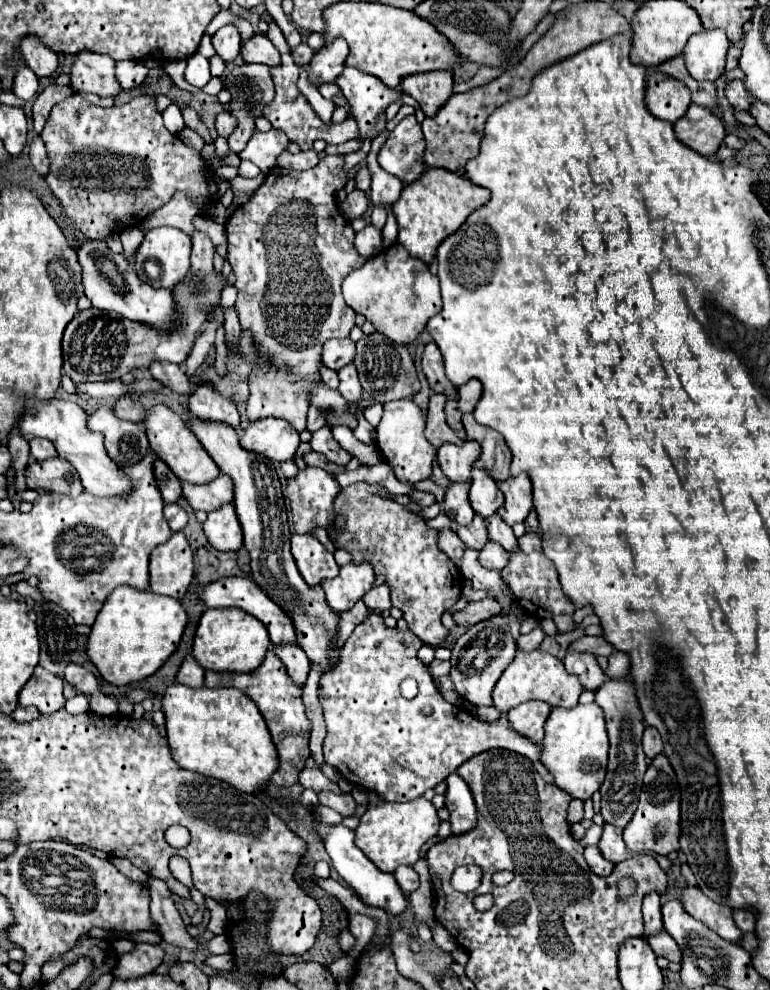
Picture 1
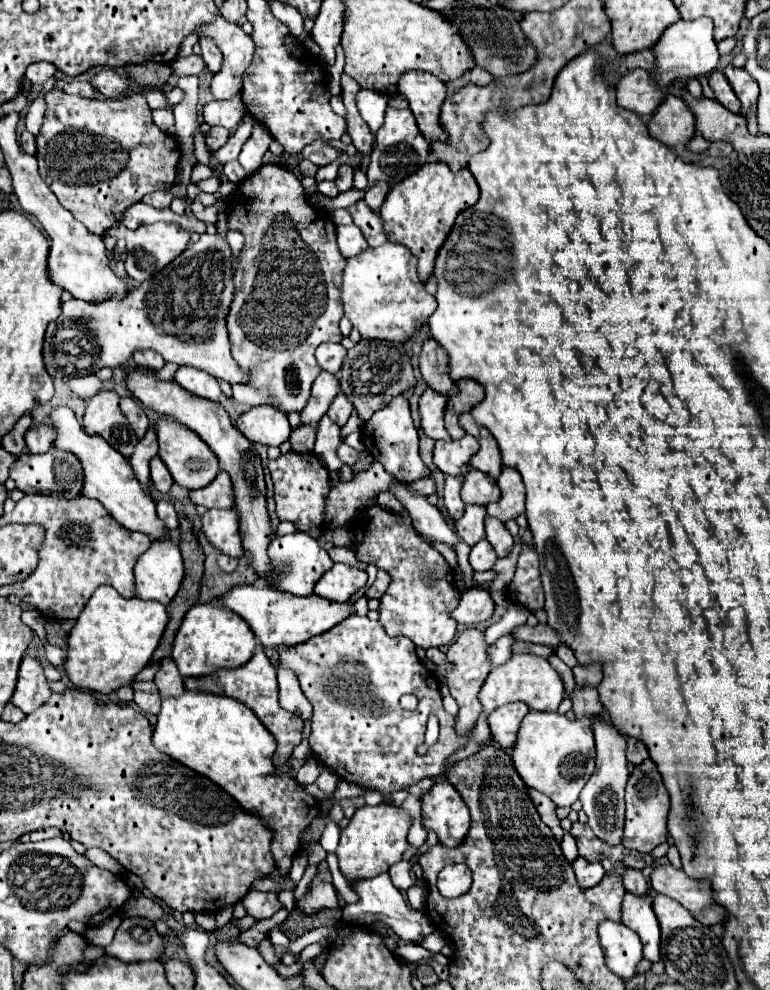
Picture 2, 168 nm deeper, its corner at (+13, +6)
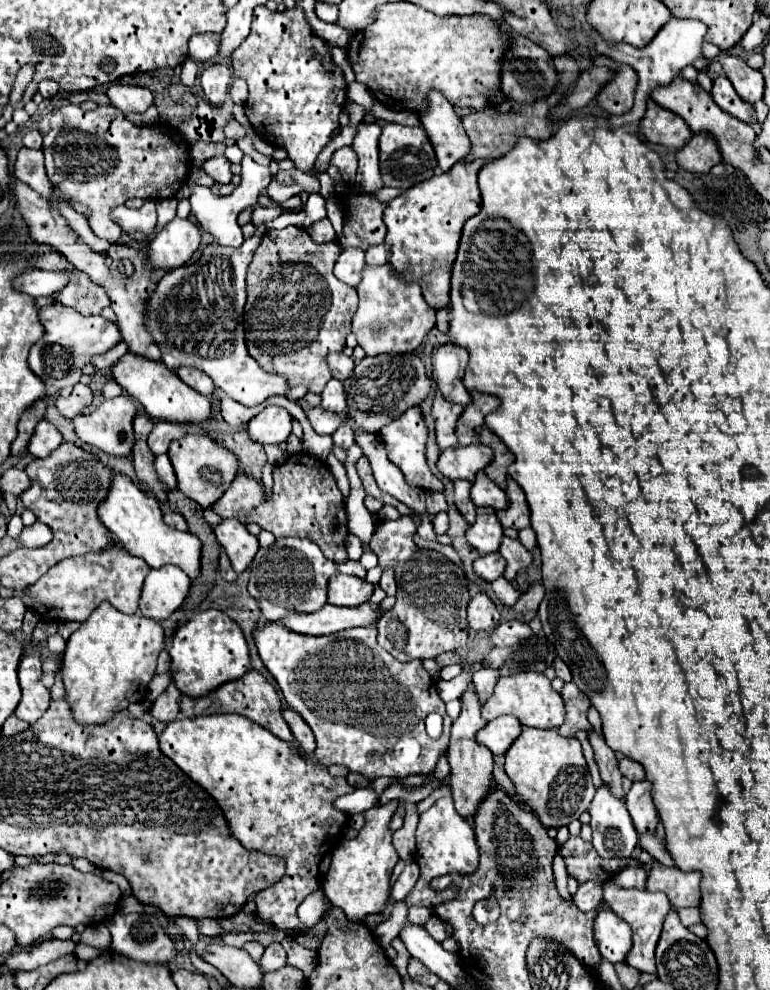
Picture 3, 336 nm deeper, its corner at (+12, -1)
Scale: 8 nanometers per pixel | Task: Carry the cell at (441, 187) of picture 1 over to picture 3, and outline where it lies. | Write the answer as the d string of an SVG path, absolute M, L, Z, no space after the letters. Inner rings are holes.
M488 159L472 163L460 161L448 173L434 175L432 179L406 189L392 199L384 211L384 223L388 227L384 247L388 247L392 269L396 269L398 275L410 271L422 287L426 303L434 309L450 307L448 283L452 277L452 263L456 259L464 223L480 211L482 197L478 191L478 171L484 163L488 163Z

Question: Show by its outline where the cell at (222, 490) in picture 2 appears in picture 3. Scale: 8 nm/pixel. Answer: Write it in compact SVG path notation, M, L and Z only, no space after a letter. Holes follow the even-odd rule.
M308 453L292 455L273 470L272 495L266 495L266 489L260 481L240 473L228 491L212 505L212 509L222 519L238 519L240 523L258 523L262 529L270 531L274 537L308 537L320 545L322 553L334 561L348 561L346 537L348 537L348 517L342 501L342 493L336 485L334 475L328 465L318 457Z

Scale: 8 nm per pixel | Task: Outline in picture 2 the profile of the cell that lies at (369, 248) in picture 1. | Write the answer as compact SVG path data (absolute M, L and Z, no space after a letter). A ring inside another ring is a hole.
M351 224L351 226L339 226L337 228L337 244L339 244L339 250L345 258L351 258L351 256L357 256L359 252L363 252L369 244L367 240L363 238L361 230Z

